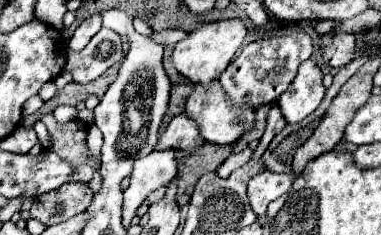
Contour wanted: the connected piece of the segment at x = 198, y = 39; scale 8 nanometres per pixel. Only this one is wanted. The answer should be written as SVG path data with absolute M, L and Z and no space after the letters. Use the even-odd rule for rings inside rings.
M219 19L213 23L201 23L195 29L191 29L185 39L175 43L171 61L173 61L175 69L183 77L187 77L191 83L207 85L209 81L219 79L221 71L225 71L225 67L229 65L229 61L237 53L237 49L241 47L247 33L249 33L249 29L243 19Z

